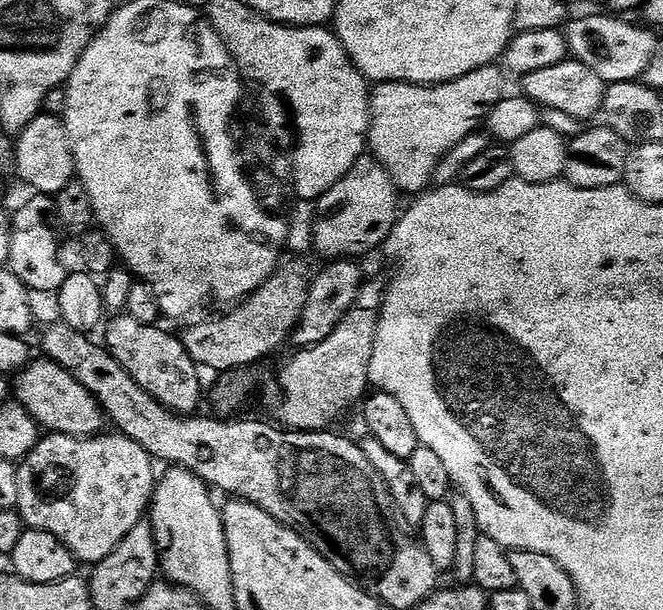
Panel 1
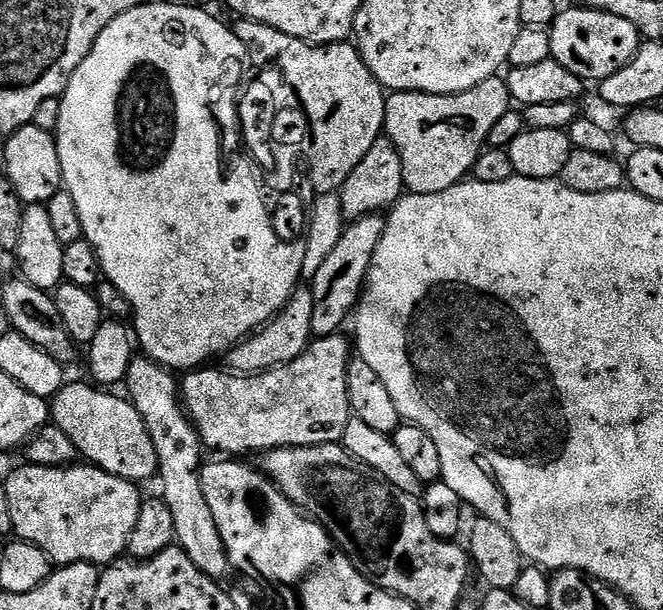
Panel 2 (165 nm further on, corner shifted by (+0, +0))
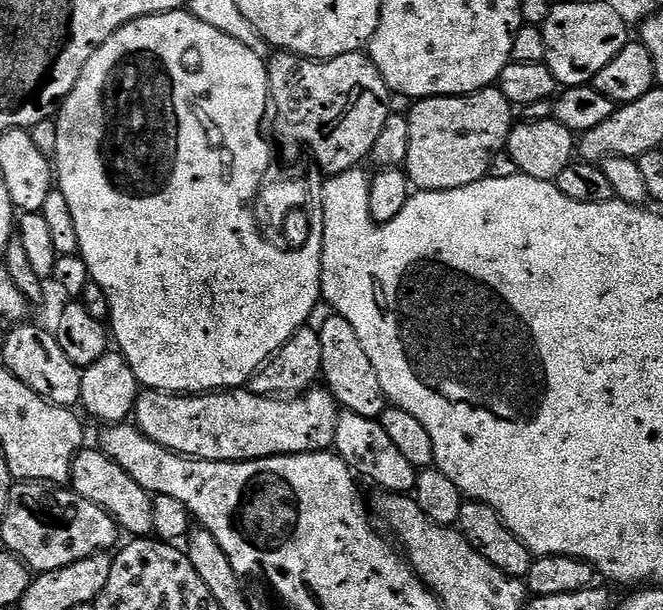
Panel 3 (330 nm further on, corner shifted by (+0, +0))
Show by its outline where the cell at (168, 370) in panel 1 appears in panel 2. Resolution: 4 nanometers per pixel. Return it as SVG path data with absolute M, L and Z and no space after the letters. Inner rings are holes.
M133 359L126 381L127 395L138 414L142 414L142 422L146 422L146 430L155 444L159 460L159 495L166 506L170 506L170 514L174 517L176 544L188 555L190 562L202 570L202 574L211 580L223 581L224 575L230 572L228 551L226 542L222 542L222 534L218 534L218 526L206 502L206 494L202 494L199 473L202 467L200 435L184 410L177 377L172 376L175 375L155 360Z

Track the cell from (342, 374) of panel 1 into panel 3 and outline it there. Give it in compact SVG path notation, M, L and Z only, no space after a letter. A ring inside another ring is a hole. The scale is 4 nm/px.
M313 386L303 394L293 395L291 398L277 398L274 396L256 396L248 391L247 387L230 388L222 392L205 392L203 394L177 394L175 392L153 392L151 390L141 391L136 399L136 411L134 423L146 438L158 442L166 450L176 452L179 456L191 456L193 460L231 460L239 462L242 460L265 460L271 456L293 456L303 452L327 452L334 445L334 430L336 429L336 417L338 405L332 393L324 386Z

